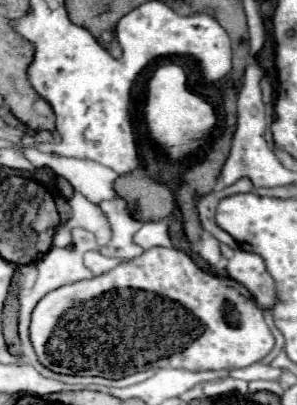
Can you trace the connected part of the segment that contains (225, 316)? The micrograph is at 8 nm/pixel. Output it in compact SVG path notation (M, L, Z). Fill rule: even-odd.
M153 247L137 259L119 263L99 277L77 281L47 293L33 311L29 331L39 361L51 371L101 375L109 379L121 379L151 367L189 371L249 367L261 361L275 345L273 333L263 319L263 311L243 285L201 271L187 253L173 247Z

